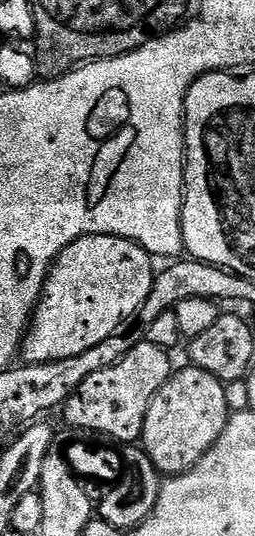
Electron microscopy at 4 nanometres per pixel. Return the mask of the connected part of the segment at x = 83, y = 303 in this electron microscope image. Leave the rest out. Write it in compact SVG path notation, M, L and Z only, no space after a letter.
M92 235L81 237L72 242L68 248L54 260L50 273L46 277L46 285L42 289L42 297L38 308L22 339L20 357L23 362L39 365L60 359L72 359L72 355L80 355L80 351L88 351L88 347L96 347L148 299L152 291L152 283L156 276L155 262L149 253L145 253L134 241L112 235Z

